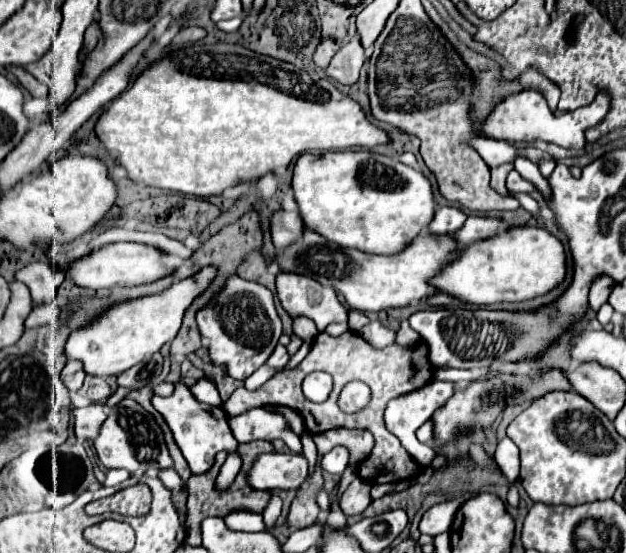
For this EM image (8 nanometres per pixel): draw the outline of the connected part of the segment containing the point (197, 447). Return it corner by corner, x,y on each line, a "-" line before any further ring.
176,383
176,391
170,395
170,397
160,397
160,395
154,395
152,399
154,403
154,409
158,413
164,415
166,423
170,425
172,433
174,433
174,439
184,455
184,459
188,461
190,465
190,471
194,475
200,475
200,473
206,473
210,471
210,467
214,465
214,459
216,459
216,453
220,451
227,452
226,463
218,475
218,489
226,489
236,473
240,471
242,467
242,459
237,453
238,441
234,439
230,427
228,427
228,417
226,413
220,409
220,407
212,407
212,405
204,405
200,401
196,401
190,393
190,389
184,385
184,383

